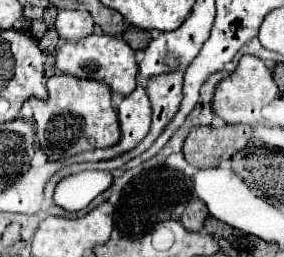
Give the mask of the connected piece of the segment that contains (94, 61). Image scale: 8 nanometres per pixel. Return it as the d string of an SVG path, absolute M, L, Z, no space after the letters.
M92 33L82 41L64 41L56 49L56 67L62 73L70 73L84 79L98 79L106 83L114 93L128 95L136 87L138 63L134 59L134 49L128 47L120 37L110 37L106 33Z

